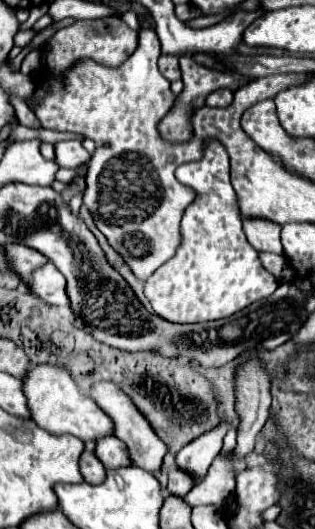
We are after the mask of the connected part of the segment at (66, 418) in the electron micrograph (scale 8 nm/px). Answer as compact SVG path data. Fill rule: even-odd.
M37 364L29 368L23 380L25 396L29 398L29 408L33 410L33 420L51 434L73 434L83 442L97 442L105 436L113 436L113 420L85 394L79 392L73 378L59 366Z

